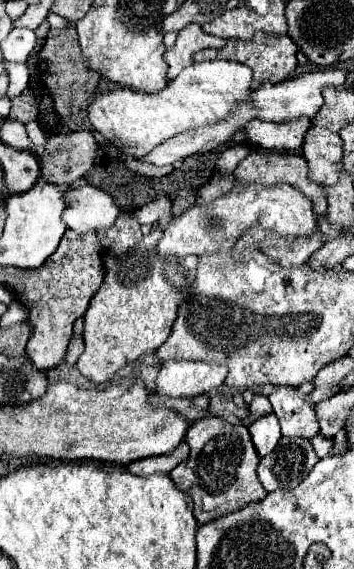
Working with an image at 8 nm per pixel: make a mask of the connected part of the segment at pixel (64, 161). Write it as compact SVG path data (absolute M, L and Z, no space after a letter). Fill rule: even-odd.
M90 131L50 137L40 155L42 179L56 185L72 185L90 171L96 149L98 145Z

